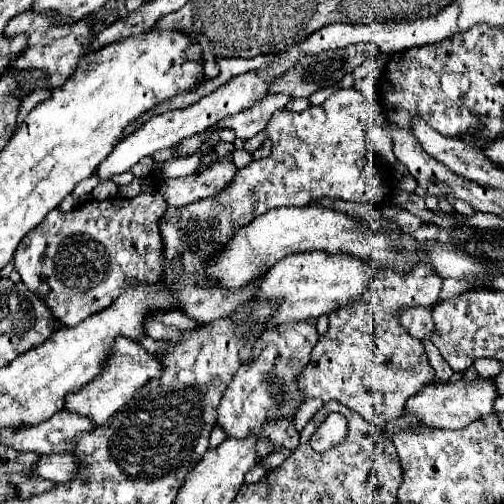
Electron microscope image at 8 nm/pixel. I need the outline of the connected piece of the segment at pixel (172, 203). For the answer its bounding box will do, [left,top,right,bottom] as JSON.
[155,139,237,207]

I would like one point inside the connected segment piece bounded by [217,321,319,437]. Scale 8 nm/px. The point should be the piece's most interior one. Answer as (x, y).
(266, 386)

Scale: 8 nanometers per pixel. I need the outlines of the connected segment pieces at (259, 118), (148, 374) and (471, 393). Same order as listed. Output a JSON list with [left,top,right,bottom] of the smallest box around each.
[[217,95,291,139],[65,337,163,425],[383,377,499,437]]

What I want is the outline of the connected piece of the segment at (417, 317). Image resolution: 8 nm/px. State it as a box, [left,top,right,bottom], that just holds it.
[399,307,435,341]

